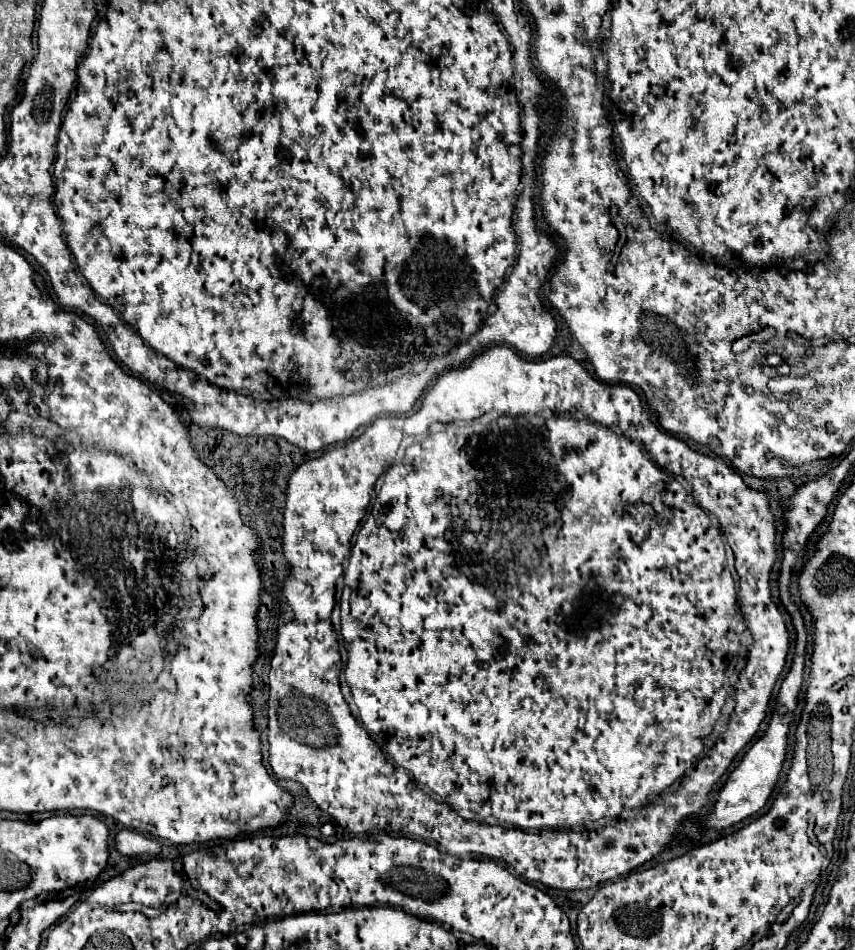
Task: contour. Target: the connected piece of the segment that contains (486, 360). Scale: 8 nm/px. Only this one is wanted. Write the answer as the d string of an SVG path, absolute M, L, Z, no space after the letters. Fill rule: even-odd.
M493 346L493 348L489 348L489 350L487 350L487 352L483 352L483 354L481 354L481 356L477 356L477 358L475 358L475 360L473 360L473 362L471 362L471 364L469 364L469 366L467 366L467 368L459 368L459 370L449 370L449 372L445 372L445 374L443 374L443 376L439 376L439 375L440 375L440 374L442 374L442 372L443 372L443 370L439 370L439 356L435 356L435 357L433 357L433 358L432 358L432 359L431 359L431 360L430 360L430 361L429 361L429 363L428 363L428 365L427 365L427 368L426 368L426 370L429 370L429 368L431 368L431 370L433 370L433 372L437 372L437 374L435 374L435 376L433 376L433 378L431 378L431 380L429 380L429 382L427 382L427 388L425 388L425 392L423 392L423 394L421 394L421 396L419 396L419 398L417 398L417 400L415 400L415 404L413 404L413 408L411 408L411 410L409 410L409 412L405 412L405 414L379 414L379 416L377 416L377 418L373 418L373 422L369 422L369 424L365 424L365 426L359 426L359 428L358 428L358 429L357 429L357 430L355 430L355 432L354 432L354 433L353 433L353 435L352 435L352 437L351 437L351 438L350 438L350 439L348 439L348 440L347 440L347 441L346 441L346 442L344 442L344 443L336 443L336 444L334 444L334 445L332 445L332 446L329 446L329 447L327 447L327 448L326 448L326 449L325 449L325 450L324 450L324 451L323 451L323 452L322 452L322 453L321 453L321 454L320 454L320 455L319 455L319 457L316 457L316 458L312 458L312 459L308 459L308 460L307 460L307 462L303 462L303 464L301 464L301 466L299 466L299 468L297 468L297 470L295 470L295 472L293 472L293 474L291 474L291 478L289 478L289 488L287 488L287 506L285 506L285 534L283 534L283 554L285 554L285 558L287 558L287 560L289 560L289 564L291 564L291 574L289 574L289 578L287 578L287 584L285 584L285 598L287 598L287 604L289 604L289 606L291 606L291 610L293 610L293 614L295 614L295 620L293 620L293 622L291 622L291 624L287 624L287 626L281 626L281 628L279 628L279 632L277 632L277 648L275 648L275 656L273 656L273 660L271 660L271 672L269 672L269 688L271 688L271 692L269 692L269 696L271 696L271 700L268 700L268 727L267 727L267 730L268 730L268 741L269 741L269 744L271 744L271 746L269 746L269 764L271 764L271 768L273 768L273 772L275 772L275 774L277 774L277 778L281 778L281 780L287 780L287 778L289 778L289 780L297 780L297 782L301 782L301 784L303 784L303 786L305 786L305 788L307 788L307 792L309 792L309 796L311 796L311 800L313 800L313 802L315 802L315 804L317 804L317 806L319 806L319 808L321 808L321 810L323 810L323 812L327 812L327 814L329 814L329 816L331 816L331 818L333 818L333 820L335 820L335 822L337 822L337 824L339 824L339 826L343 826L343 828L345 828L345 830L349 830L349 832L353 832L353 834L357 834L357 836L361 836L361 834L369 834L369 832L373 832L373 830L387 830L387 832L399 832L399 834L405 834L405 836L411 836L411 838L419 838L419 840L429 840L429 842L435 842L435 844L437 844L437 846L439 846L439 850L445 850L445 852L449 852L449 854L477 854L477 856L485 856L485 858L491 858L491 860L495 860L495 862L501 862L501 864L505 864L505 866L509 866L509 868L511 868L511 870L513 870L513 872L515 872L515 876L519 876L519 878L525 878L525 880L529 880L529 882L541 882L541 884L545 884L545 886L551 886L551 888L559 888L559 890L587 890L587 888L597 888L597 886L601 886L601 884L603 884L603 882L607 882L607 866L635 866L635 868L637 868L637 866L641 866L641 864L645 864L645 862L649 862L649 860L651 860L651 858L653 858L653 856L655 856L655 854L659 854L659 852L661 852L661 850L663 850L663 848L665 848L665 846L667 846L667 844L669 844L669 842L671 842L671 838L673 838L673 834L675 834L675 830L677 830L677 826L679 826L679 822L681 822L681 820L683 820L683 818L687 818L687 816L695 816L695 814L699 814L699 810L701 810L701 808L703 808L703 806L705 806L705 802L707 802L707 794L709 794L709 792L711 792L711 788L713 788L713 786L715 786L715 782L717 782L717 780L719 780L719 778L721 778L721 776L723 776L723 772L725 772L725 770L727 770L727 766L729 766L729 764L731 764L731 760L733 760L733 758L735 758L735 756L737 756L737 754L739 754L739 752L741 752L741 750L743 750L743 748L745 748L745 744L749 744L749 742L751 742L751 738L753 738L753 736L755 736L755 734L757 734L757 730L759 730L759 724L761 724L761 720L763 720L763 718L765 718L765 710L767 710L767 704L769 704L769 696L771 696L771 692L773 692L773 686L775 686L775 682L777 682L777 676L779 676L779 674L781 674L781 670L783 670L783 666L785 666L785 656L787 656L787 650L789 650L789 632L787 632L787 628L785 628L785 620L783 620L783 614L781 614L781 612L779 612L779 606L777 606L777 604L773 604L773 600L771 600L771 588L769 588L769 576L771 576L771 566L773 566L773 562L775 562L775 524L773 524L773 514L771 514L771 508L769 508L769 500L767 500L767 498L765 498L765 496L763 496L763 494L761 494L761 492L757 492L757 490L751 490L751 488L749 488L749 486L747 486L747 484L745 484L745 482L743 482L743 478L741 478L741 476L739 476L739 472L735 472L735 470L733 470L733 468L731 468L731 466L729 466L729 464L727 464L727 462L723 462L723 460L721 460L721 458L713 458L713 456L707 456L707 454L701 454L701 452L695 452L695 450L693 450L693 448L689 448L689 446L687 446L687 444L685 444L685 442L683 442L683 440L679 440L679 438L675 438L675 436L669 436L669 434L663 434L663 432L661 432L661 430L659 430L659 428L657 428L657 424L653 424L653 416L651 416L651 412L649 412L649 410L645 410L645 406L643 406L643 402L641 402L641 398L639 398L639 396L637 396L637 392L635 392L635 390L633 390L633 388L629 388L629 386L623 386L623 384L605 384L605 382L601 382L601 380L595 380L595 378L593 378L593 376L591 376L591 374L589 374L589 372L587 372L587 370L585 370L585 368L583 368L583 366L581 366L581 364L579 364L579 362L575 362L575 360L573 360L573 358L571 358L571 356L555 356L555 358L549 358L549 360L525 360L525 358L521 358L521 356L519 356L519 354L517 354L517 352L513 352L513 350L511 350L511 348L507 348L507 346ZM545 408L549 408L549 410L551 410L551 412L555 412L555 414L561 414L561 412L562 412L562 414L565 414L565 415L566 415L566 416L567 416L567 417L568 417L568 416L571 416L571 417L572 417L572 418L565 418L565 416L553 416L553 418L549 418L549 420L537 420L537 418L535 418L535 420L533 420L533 418L529 418L529 416L521 416L521 414L539 414L539 412L543 412L543 410L545 410ZM377 478L378 478L378 479L380 479L380 478L381 478L381 479L382 479L382 480L381 480L381 481L382 481L382 484L381 484L381 488L380 488L380 490L379 490L379 491L378 491L378 492L375 492L375 494L374 494L374 498L372 498L372 500L371 500L371 494L373 494L373 488L375 488L375 482L377 482L377 481L378 481L378 480L377 480ZM353 532L359 532L359 534L358 534L358 533L357 533L357 542L355 542L355 544L354 544L354 541L353 541L353 539L352 539L352 540L351 540L351 538L353 538ZM728 544L729 544L729 546L731 546L731 550L733 550L733 554L735 554L735 570L737 570L737 576L739 576L739 592L735 592L735 582L733 582L733 578L731 578L731 572L729 572L729 568L727 568L727 560L725 560L725 546L726 546L726 545L728 545ZM339 576L343 576L343 579L344 579L344 583L345 583L345 588L343 588L343 596L341 596L341 632L343 632L343 638L345 638L345 648L347 648L347 670L345 670L345 676L347 676L347 684L349 684L349 686L351 686L351 692L353 692L353 700L355 700L355 704L357 704L357 706L359 706L359 714L361 714L361 722L363 722L363 726L365 726L365 728L367 728L367 730L369 730L369 732L373 732L373 734L377 734L377 736L379 736L379 738L381 738L381 740L383 740L383 746L385 746L385 750L387 750L387 754L389 754L389 756L391 756L391 758L393 758L393 760L395 760L395 764L399 764L399 766L403 766L403 768L405 768L405 770L403 770L403 768L395 768L395 766L393 766L393 764L391 764L391 762L389 762L389 760L387 760L387 758L385 758L385 754L383 754L383 752L381 752L381 748L379 748L379 744L377 744L377 742L373 742L373 740L371 740L371 738L369 738L369 732L367 732L367 730L363 730L363 726L359 726L359 722L357 722L357 720L355 720L355 716L353 716L353 714L351 714L351 710L349 710L349 706L347 706L347 702L345 702L345 700L343 700L343 696L342 696L342 693L341 693L341 689L340 689L340 672L341 672L341 654L339 654L339 642L337 642L337 634L335 634L335 630L333 630L333 624L331 624L331 612L333 612L333 606L335 606L335 588L337 588L337 578L339 578ZM745 626L747 626L747 628L749 628L749 630L751 630L751 636L753 636L753 644L751 644L751 648L749 648L749 652L747 652L747 662L745 662L745 668L743 668L743 670L741 670L741 672L739 672L739 680L737 680L737 684L735 684L735 708L733 708L733 714L731 714L731 718L729 718L729 722L727 722L727 730L725 730L725 732L723 732L723 734L721 734L721 736L717 736L717 740L715 740L715 746L713 746L713 748L711 748L711 744L713 744L713 740L711 740L711 738L709 738L709 734L711 734L711 730L713 730L713 726L715 726L715 724L717 724L717 720L719 720L719 718L721 718L721 708L723 708L723 704L725 704L725 698L727 698L727 696L729 696L729 692L731 692L731 688L733 688L733 682L735 682L735 678L737 678L737 668L739 668L739 662L741 662L741 644L739 644L739 634L741 634L741 632L743 632L743 630L745 630ZM695 764L697 764L697 768L695 768L695 770L693 770L693 772L691 772L691 774L689 774L689 776L685 776L685 778L683 778L683 780L681 780L681 782L679 782L679 786L675 786L675 790L673 790L673 792L669 792L669 794L663 794L663 796L659 796L659 794L661 794L661 792L663 792L663 790L665 790L665 788L669 788L669 786L673 786L673 784L675 784L675 782L677 782L677 780L679 780L679 778L681 778L681 776L683 776L683 774L685 774L685 770L687 770L687 768L691 768L691 766L695 766ZM407 770L409 770L409 772L411 772L411 774L413 774L413 776L415 776L415 778L417 778L417 782L419 782L419 784L421 784L421 786L423 786L423 788L425 788L425 790L427 790L427 792L433 792L433 794L437 794L437 798L439 798L439 800L441 800L441 802L437 802L437 800L433 800L433 798L431 798L431 796L429 796L429 794L425 794L425 792L423 792L423 790L419 790L419 784L417 784L417 782L415 782L415 780L413 780L413 778L411 778L411 774L407 774ZM639 804L647 804L647 806L645 806L645 808L643 808L643 810L641 810L641 812L639 812L639 814L637 814L637 816L633 816L633 818L627 818L627 820L625 820L625 818L613 818L613 820L609 820L609 822L607 822L607 824L605 824L605 826L603 826L603 828L595 828L595 830L583 830L583 832L575 832L575 830L549 830L549 828L575 828L575 826L583 826L583 824L585 824L585 822L587 822L587 820L599 820L599 818L605 818L605 816L619 816L619 814L621 814L621 810L623 810L623 808L635 808L635 806L639 806ZM455 810L457 810L457 812L469 812L469 814L471 814L471 816L475 816L475 818L477 818L477 820L481 820L481 822L485 822L485 824L479 824L479 822L475 822L475 820L463 820L463 818L461 818L461 816L459 816L459 814L457 814L457 812L455 812ZM487 824L511 824L511 826L515 826L515 828L521 828L521 830L515 830L515 828L505 828L505 826L503 826L503 830L499 830L499 826L487 826ZM591 866L603 866L603 870L599 870L599 874L595 874L595 870L591 870Z

